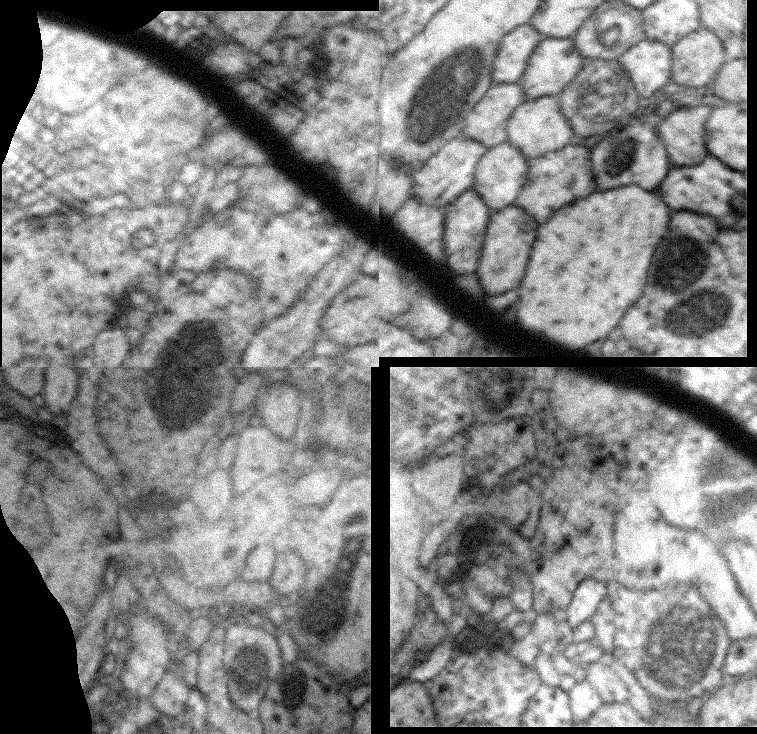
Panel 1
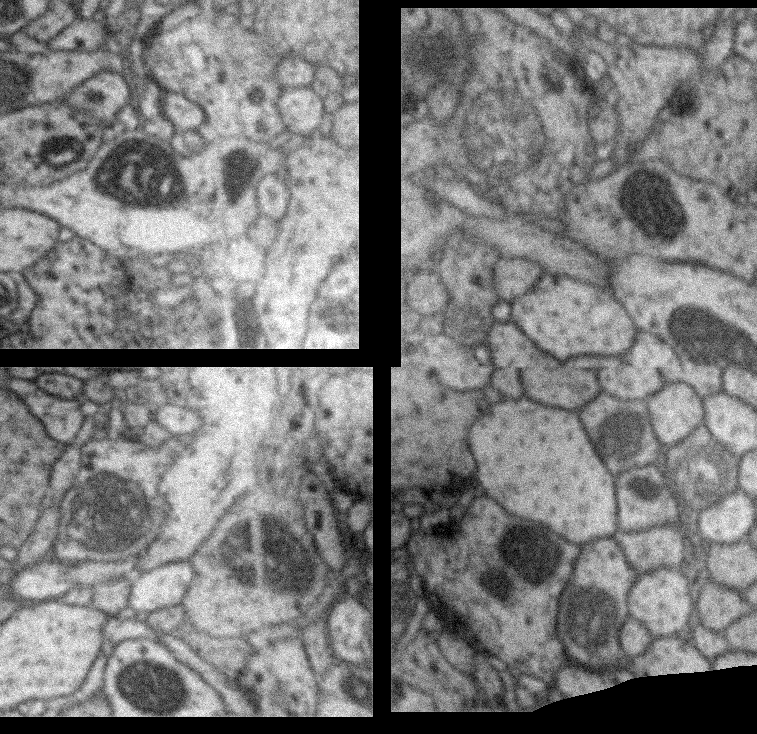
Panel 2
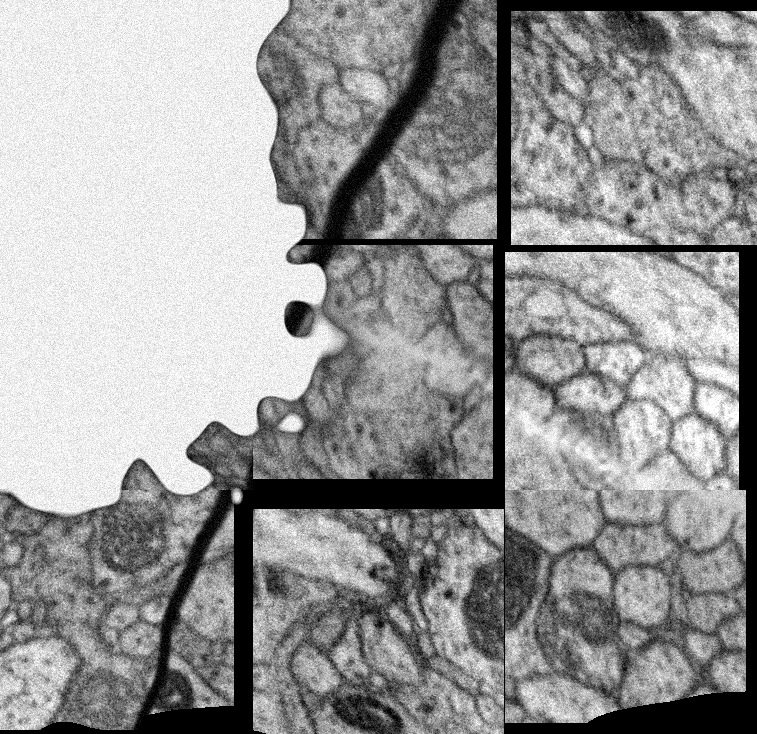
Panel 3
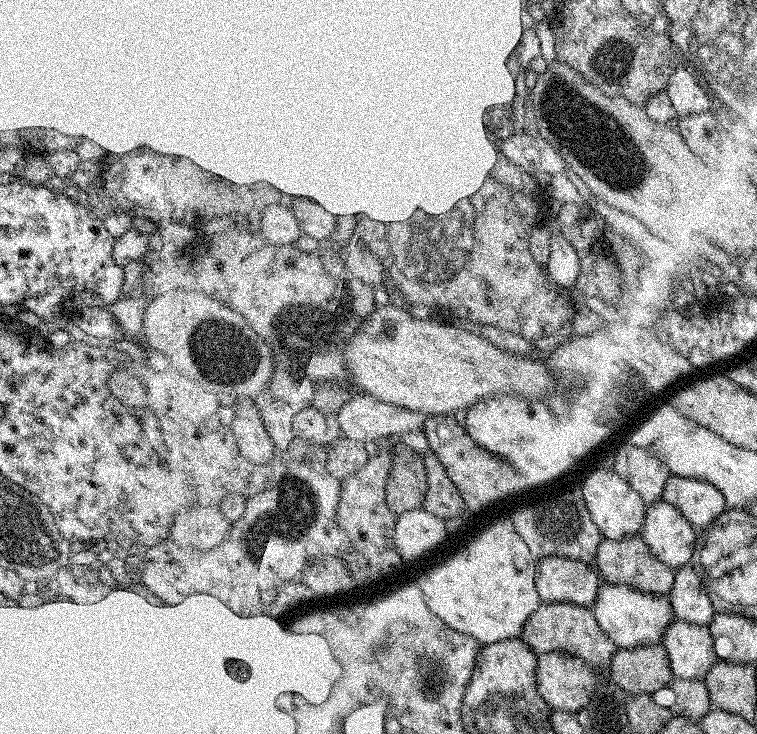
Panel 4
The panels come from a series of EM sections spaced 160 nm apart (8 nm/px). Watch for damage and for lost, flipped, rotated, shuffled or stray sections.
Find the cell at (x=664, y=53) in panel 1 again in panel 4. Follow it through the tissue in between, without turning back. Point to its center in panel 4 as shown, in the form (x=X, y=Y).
(x=630, y=617)

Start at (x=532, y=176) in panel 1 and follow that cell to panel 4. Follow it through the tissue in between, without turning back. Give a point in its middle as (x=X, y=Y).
(x=555, y=522)

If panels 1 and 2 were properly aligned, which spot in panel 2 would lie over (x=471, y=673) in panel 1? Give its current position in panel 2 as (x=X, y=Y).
(x=75, y=307)

